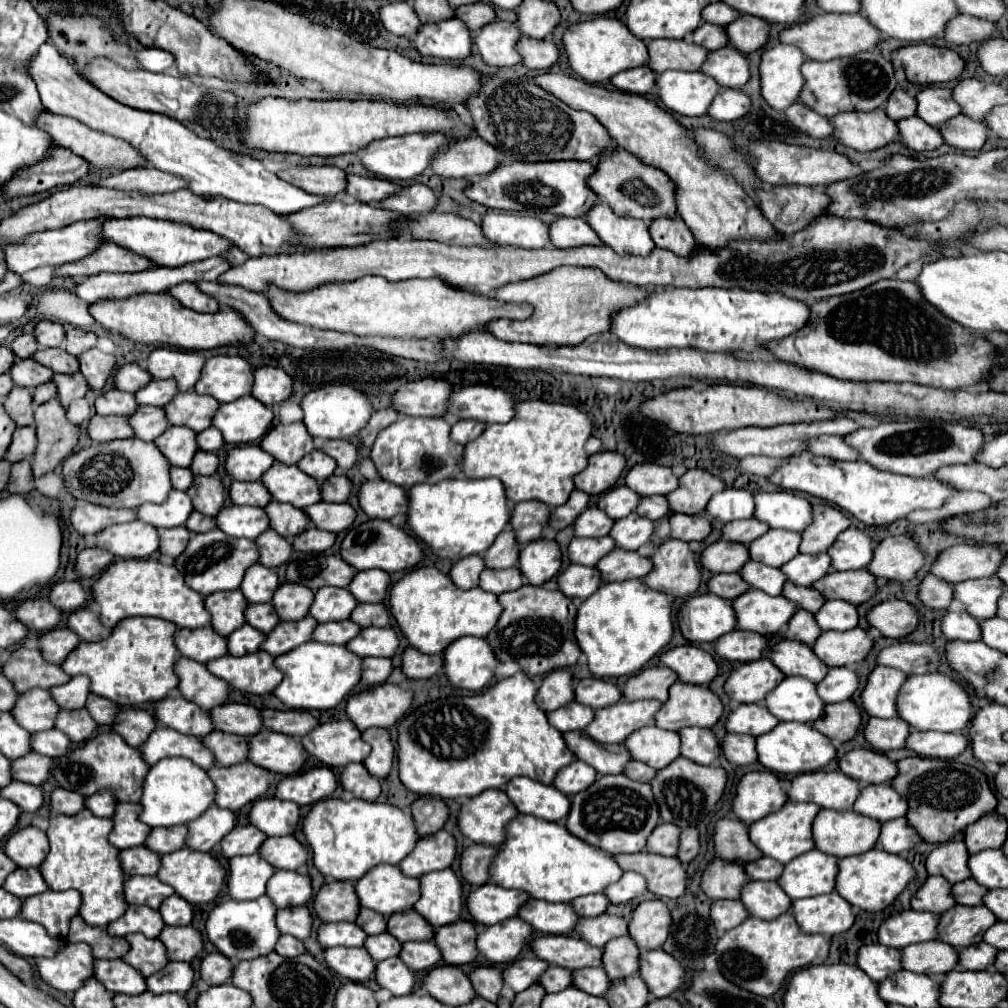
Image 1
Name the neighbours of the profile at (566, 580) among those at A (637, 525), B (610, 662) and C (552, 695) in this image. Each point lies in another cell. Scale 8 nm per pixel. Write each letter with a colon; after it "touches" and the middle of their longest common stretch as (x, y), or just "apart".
A: apart
B: touches (592, 594)
C: apart

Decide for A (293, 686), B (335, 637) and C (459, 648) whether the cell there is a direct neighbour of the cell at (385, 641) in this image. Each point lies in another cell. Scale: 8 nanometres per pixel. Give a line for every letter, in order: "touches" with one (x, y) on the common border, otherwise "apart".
A: touches (353, 651)
B: touches (353, 637)
C: apart

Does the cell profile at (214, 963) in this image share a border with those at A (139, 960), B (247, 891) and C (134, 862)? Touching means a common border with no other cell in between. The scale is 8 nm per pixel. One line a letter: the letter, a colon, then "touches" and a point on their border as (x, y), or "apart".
A: apart
B: apart
C: apart

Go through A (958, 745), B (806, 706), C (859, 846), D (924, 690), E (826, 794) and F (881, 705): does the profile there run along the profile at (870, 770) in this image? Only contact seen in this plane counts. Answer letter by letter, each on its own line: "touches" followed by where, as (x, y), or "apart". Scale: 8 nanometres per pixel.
A: apart
B: apart
C: apart
D: apart
E: touches (852, 777)
F: apart

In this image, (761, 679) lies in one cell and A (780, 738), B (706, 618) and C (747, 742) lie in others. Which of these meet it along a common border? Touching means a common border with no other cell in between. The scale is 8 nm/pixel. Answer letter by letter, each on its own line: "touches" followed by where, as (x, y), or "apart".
A: apart
B: apart
C: apart

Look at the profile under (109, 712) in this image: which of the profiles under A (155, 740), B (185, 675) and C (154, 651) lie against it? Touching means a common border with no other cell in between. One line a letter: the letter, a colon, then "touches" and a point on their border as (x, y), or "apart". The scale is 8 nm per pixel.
A: apart
B: apart
C: touches (108, 699)

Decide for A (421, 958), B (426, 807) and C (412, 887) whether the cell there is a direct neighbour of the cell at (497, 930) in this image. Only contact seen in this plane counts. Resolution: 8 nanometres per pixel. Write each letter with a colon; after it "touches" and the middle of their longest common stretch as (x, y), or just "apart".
A: apart
B: apart
C: apart

